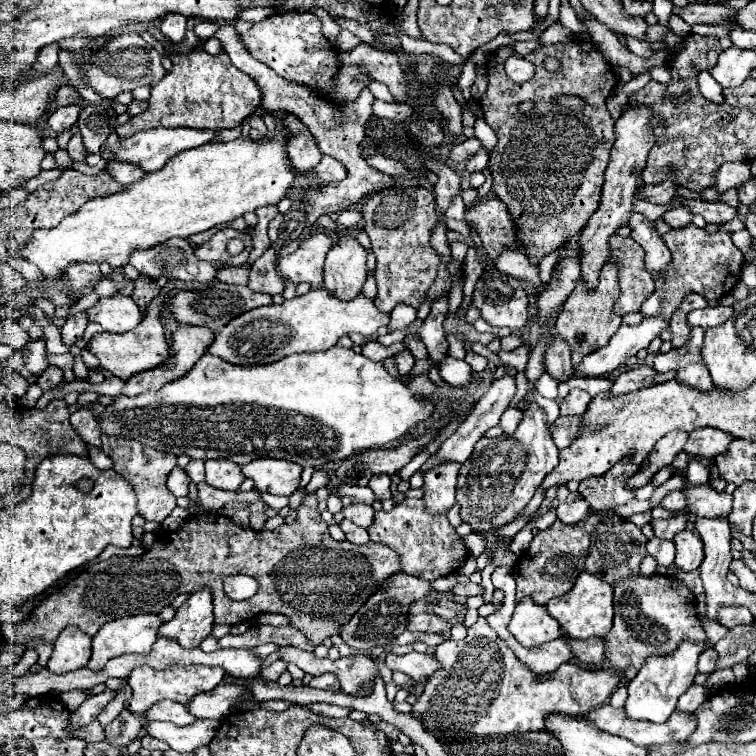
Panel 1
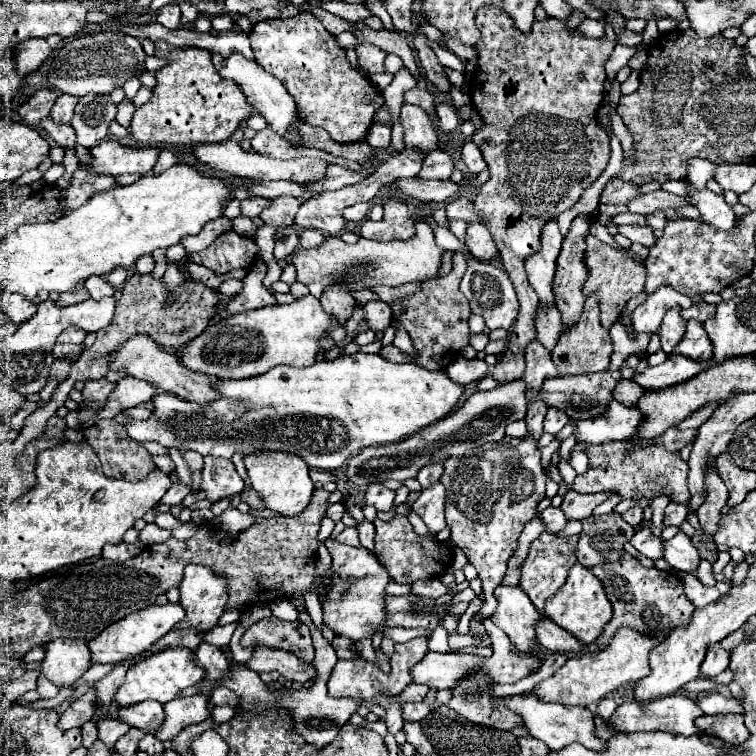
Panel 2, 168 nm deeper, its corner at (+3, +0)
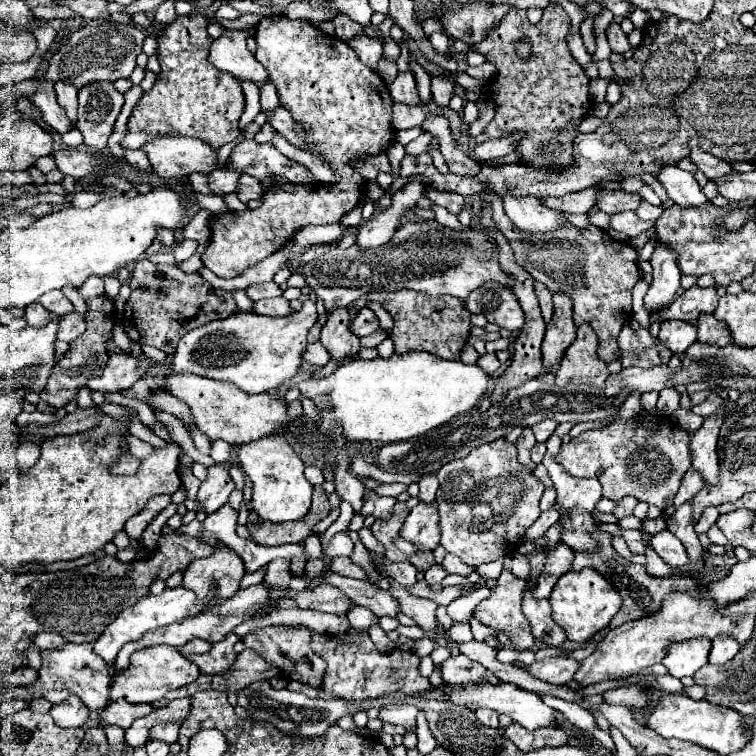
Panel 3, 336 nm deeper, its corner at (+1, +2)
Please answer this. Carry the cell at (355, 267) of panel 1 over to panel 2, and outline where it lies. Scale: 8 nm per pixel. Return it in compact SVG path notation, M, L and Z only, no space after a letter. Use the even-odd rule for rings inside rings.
M329 286L325 288L323 296L321 296L321 306L327 314L331 314L333 318L337 318L337 322L343 326L355 308L355 300L351 298L351 294L341 286Z

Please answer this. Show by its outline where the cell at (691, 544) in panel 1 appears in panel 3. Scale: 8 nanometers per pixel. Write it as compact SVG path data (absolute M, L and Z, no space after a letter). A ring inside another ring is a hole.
M663 530L663 532L655 534L651 538L651 546L673 568L681 568L681 566L685 566L689 562L689 556L687 556L685 546L669 530Z

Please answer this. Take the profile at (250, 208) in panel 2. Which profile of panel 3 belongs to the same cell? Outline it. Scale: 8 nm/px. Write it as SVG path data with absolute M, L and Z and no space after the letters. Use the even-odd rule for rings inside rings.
M241 174L237 198L247 204L249 200L255 200L255 198L261 198L261 196L263 196L263 186L261 186L261 182L255 180L255 178L251 178L249 174Z

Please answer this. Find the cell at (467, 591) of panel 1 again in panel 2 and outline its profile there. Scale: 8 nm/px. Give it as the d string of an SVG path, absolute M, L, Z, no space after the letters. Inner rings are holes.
M417 580L411 584L411 594L417 594L417 596L423 596L423 598L439 598L443 594L447 594L449 588L445 584L441 584L439 580Z

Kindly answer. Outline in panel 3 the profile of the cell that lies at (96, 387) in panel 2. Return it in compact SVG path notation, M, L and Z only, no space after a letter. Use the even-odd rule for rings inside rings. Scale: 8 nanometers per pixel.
M115 352L109 356L109 362L103 368L103 374L99 378L89 378L87 387L91 391L118 393L131 388L141 376L143 372L137 368L137 360L131 358L131 354Z

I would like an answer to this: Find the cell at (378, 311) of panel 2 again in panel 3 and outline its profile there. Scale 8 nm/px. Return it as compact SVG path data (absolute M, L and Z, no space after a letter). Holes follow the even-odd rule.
M361 308L357 312L357 316L351 322L351 330L361 338L361 336L369 336L371 333L380 329L379 322L375 318L375 312L369 308Z

